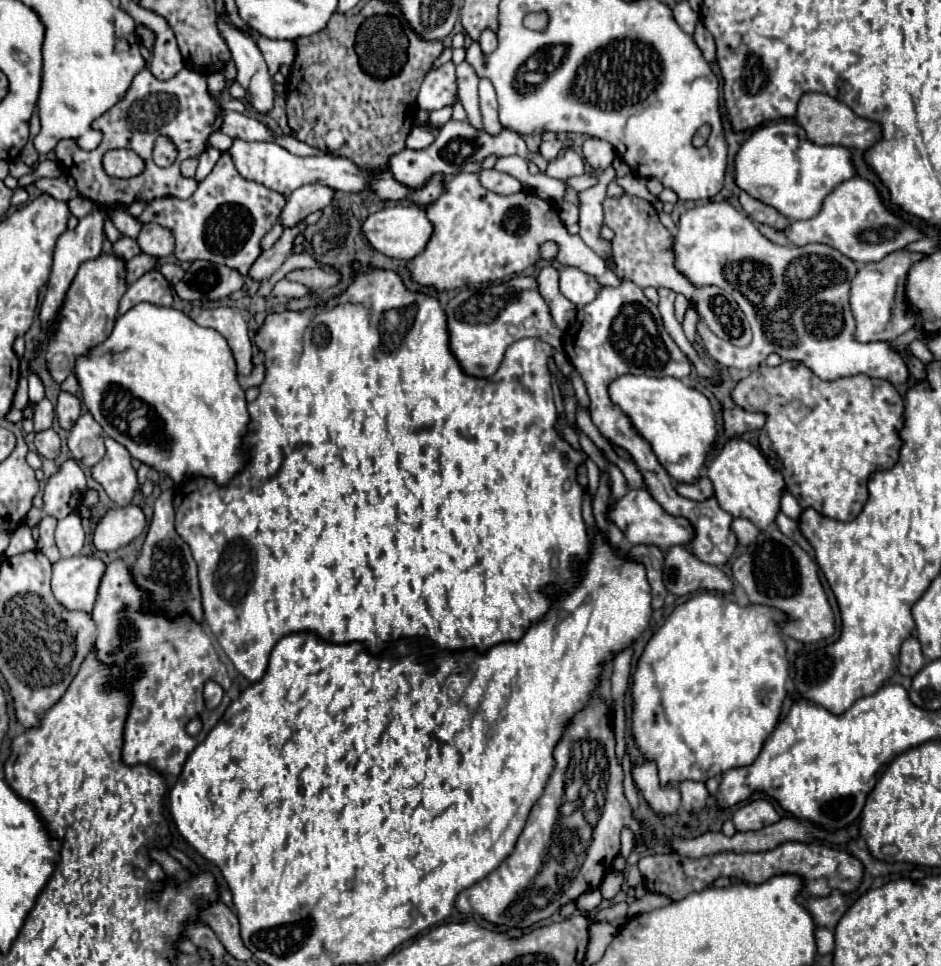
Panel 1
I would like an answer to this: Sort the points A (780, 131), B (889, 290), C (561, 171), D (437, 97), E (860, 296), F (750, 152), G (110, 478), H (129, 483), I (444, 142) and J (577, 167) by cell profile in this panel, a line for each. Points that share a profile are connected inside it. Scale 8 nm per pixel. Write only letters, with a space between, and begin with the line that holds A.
A F
B E
C J
D
G H
I

